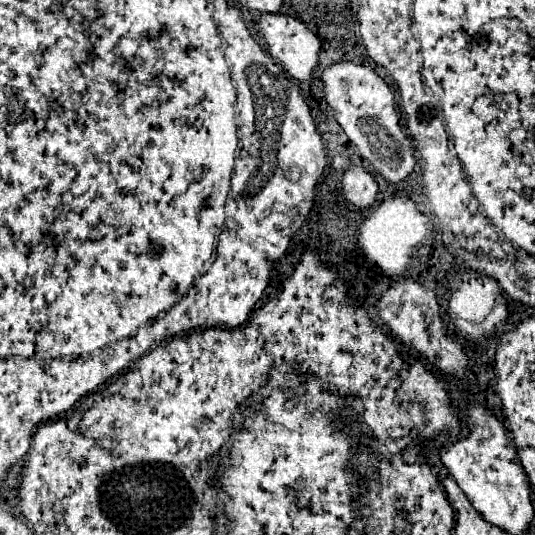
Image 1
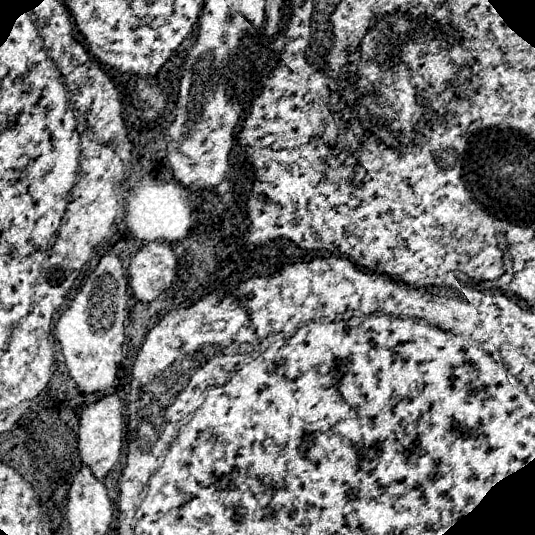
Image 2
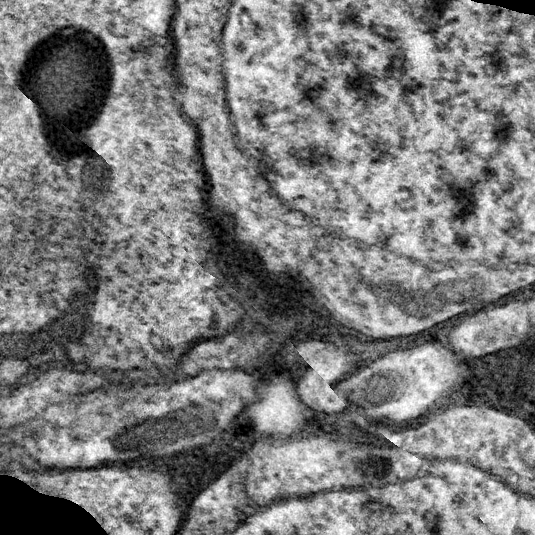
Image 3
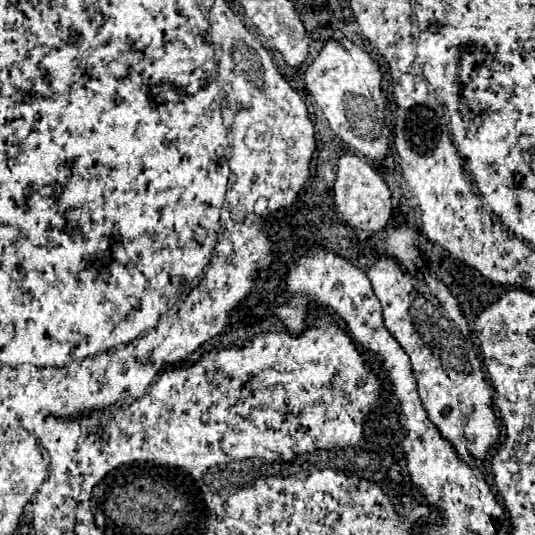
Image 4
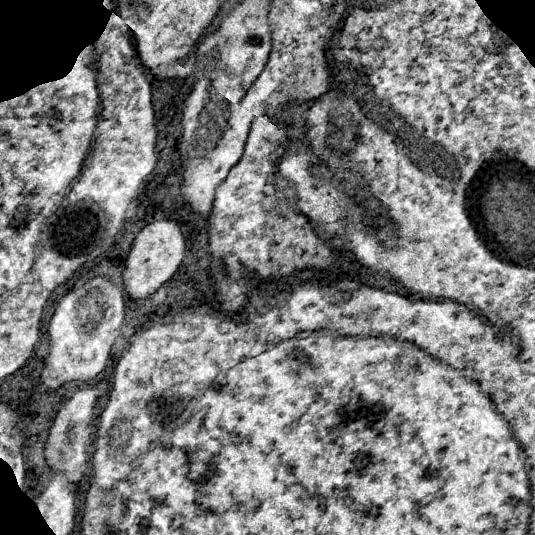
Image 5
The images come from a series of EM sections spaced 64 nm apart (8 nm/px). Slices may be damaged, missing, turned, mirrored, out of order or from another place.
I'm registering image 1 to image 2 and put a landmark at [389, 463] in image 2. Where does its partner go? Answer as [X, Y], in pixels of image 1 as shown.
[55, 211]

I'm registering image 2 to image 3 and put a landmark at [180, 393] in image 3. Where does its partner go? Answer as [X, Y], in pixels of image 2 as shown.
[219, 134]

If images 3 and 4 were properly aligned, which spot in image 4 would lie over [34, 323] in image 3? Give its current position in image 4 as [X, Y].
[376, 501]

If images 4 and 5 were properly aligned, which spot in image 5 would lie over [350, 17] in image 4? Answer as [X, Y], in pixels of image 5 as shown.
[33, 358]

